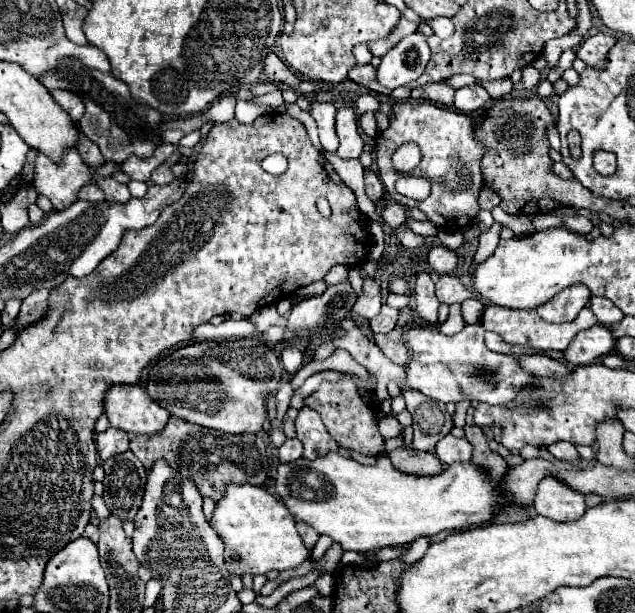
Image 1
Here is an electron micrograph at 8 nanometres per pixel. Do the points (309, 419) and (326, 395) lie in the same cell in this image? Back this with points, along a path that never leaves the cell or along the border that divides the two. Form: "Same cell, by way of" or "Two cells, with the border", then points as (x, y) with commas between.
Two cells, with the border (304, 406), (310, 406), (318, 411), (326, 426), (326, 431), (328, 431), (339, 447)

